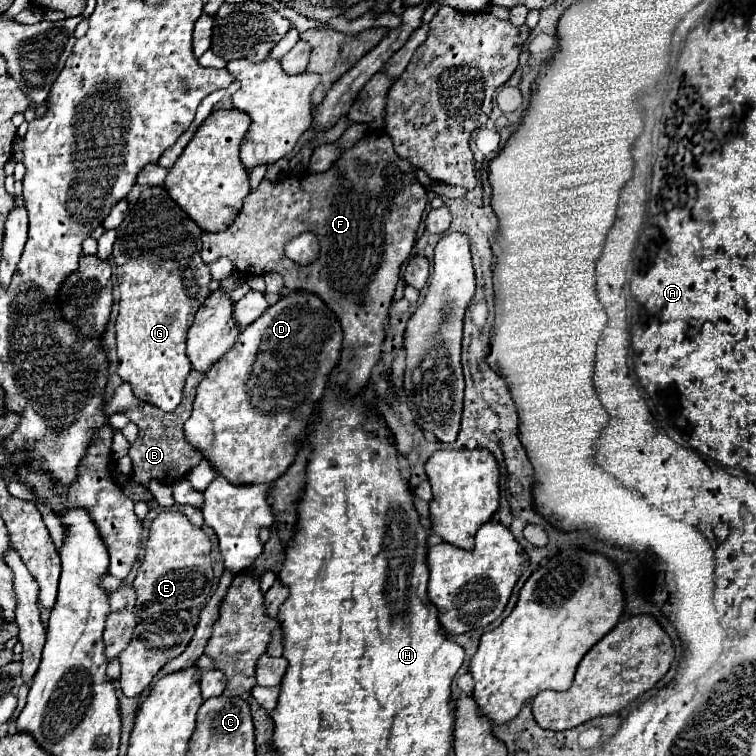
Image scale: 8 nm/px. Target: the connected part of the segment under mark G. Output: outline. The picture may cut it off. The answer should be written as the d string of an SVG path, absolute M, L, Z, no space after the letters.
M147 186L135 204L129 206L127 218L117 228L117 240L113 246L113 262L117 266L119 282L119 316L117 330L117 374L131 384L135 396L165 412L177 408L183 396L185 378L191 372L191 362L185 354L187 330L199 310L209 298L211 272L201 258L203 230L183 212L183 208L169 198L165 186Z

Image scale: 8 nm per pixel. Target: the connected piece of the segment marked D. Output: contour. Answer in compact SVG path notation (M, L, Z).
M289 292L249 324L235 346L217 360L197 386L191 418L185 422L185 436L197 446L211 466L233 484L273 484L287 472L301 448L301 438L321 402L329 376L341 356L343 330L333 310L311 292Z

